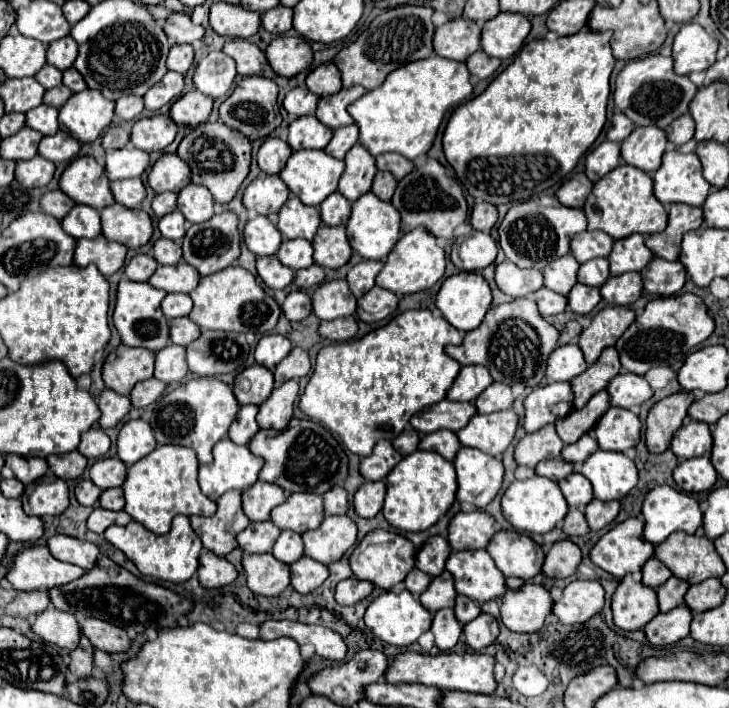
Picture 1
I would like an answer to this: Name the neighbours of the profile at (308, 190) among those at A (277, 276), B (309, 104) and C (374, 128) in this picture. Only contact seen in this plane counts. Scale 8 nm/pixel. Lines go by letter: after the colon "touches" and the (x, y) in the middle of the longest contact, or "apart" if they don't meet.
A: apart
B: apart
C: apart

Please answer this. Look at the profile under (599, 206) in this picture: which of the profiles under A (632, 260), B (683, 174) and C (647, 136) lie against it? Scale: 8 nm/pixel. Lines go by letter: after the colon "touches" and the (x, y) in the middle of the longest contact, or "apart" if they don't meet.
A: touches (631, 234)
B: touches (654, 194)
C: touches (637, 167)

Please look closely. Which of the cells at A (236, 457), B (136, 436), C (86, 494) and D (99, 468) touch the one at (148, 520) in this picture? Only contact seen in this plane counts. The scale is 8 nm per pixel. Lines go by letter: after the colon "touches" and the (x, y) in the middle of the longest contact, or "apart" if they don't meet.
A: touches (201, 489)
B: touches (143, 457)
C: apart
D: touches (125, 477)

